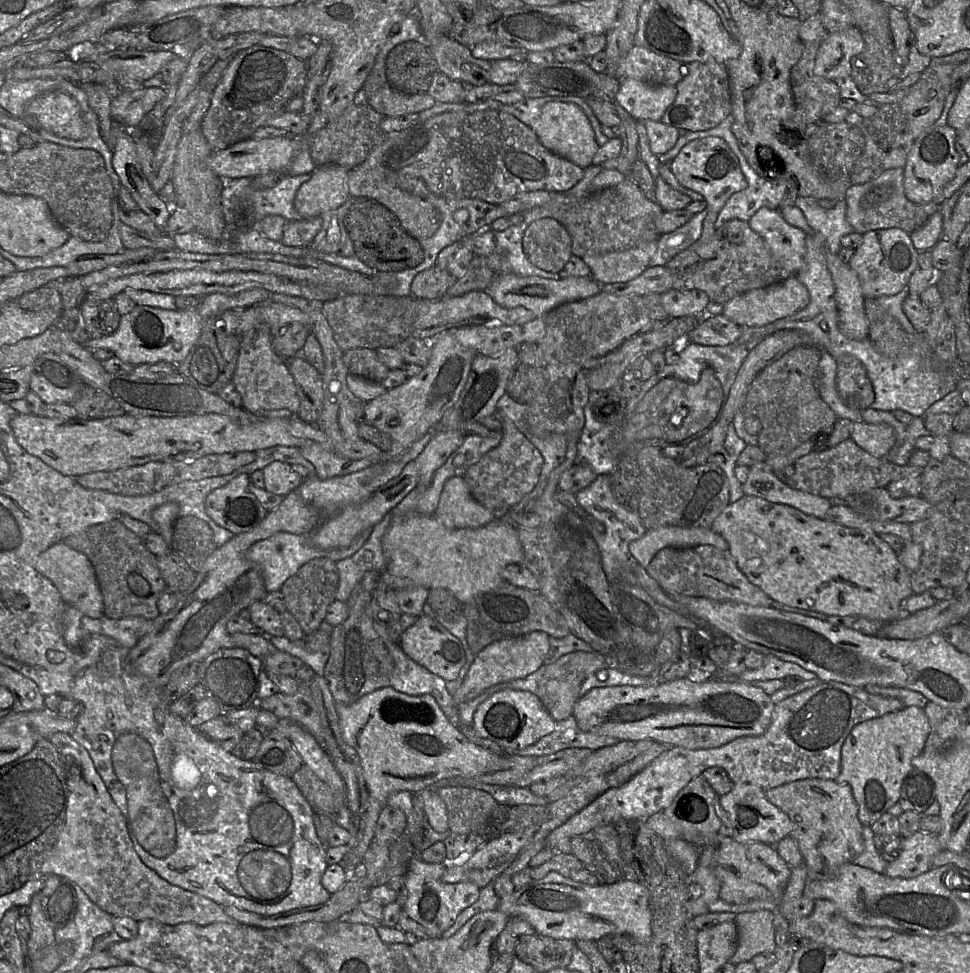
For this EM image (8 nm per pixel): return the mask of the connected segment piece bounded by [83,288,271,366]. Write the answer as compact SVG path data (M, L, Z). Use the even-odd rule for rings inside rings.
M252 288L236 294L213 293L203 296L196 308L187 310L165 310L136 305L131 312L121 316L115 332L90 339L83 346L90 352L96 349L109 349L120 360L134 366L145 363L156 364L162 361L178 365L187 357L200 337L207 319L218 318L226 310L247 308L268 301L270 294L263 288Z

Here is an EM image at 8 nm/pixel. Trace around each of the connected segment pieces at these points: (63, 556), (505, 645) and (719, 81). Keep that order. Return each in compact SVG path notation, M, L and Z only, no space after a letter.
M58 542L38 556L35 568L53 583L67 606L73 606L93 619L104 616L103 596L93 565L85 554Z
M540 631L488 645L476 655L462 685L452 696L455 704L468 702L496 684L527 677L543 665L548 651L549 636Z
M691 62L685 75L676 85L674 102L666 109L660 121L680 131L705 131L716 127L731 115L731 93L725 62Z

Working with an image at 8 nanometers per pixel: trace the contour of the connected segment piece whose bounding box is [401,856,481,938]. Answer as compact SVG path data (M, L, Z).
M413 856L404 876L407 899L401 910L424 928L428 938L440 938L454 924L458 915L474 904L480 895L481 888L474 883L449 884L443 882L442 876L446 870L446 865L444 863L426 863L419 856Z

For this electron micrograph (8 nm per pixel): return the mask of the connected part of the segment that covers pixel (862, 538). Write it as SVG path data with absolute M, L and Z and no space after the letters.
M747 495L729 503L710 529L727 541L729 552L747 579L772 600L784 605L830 616L857 616L891 622L902 616L902 601L914 593L911 572L875 532L849 528L807 515L788 505Z

